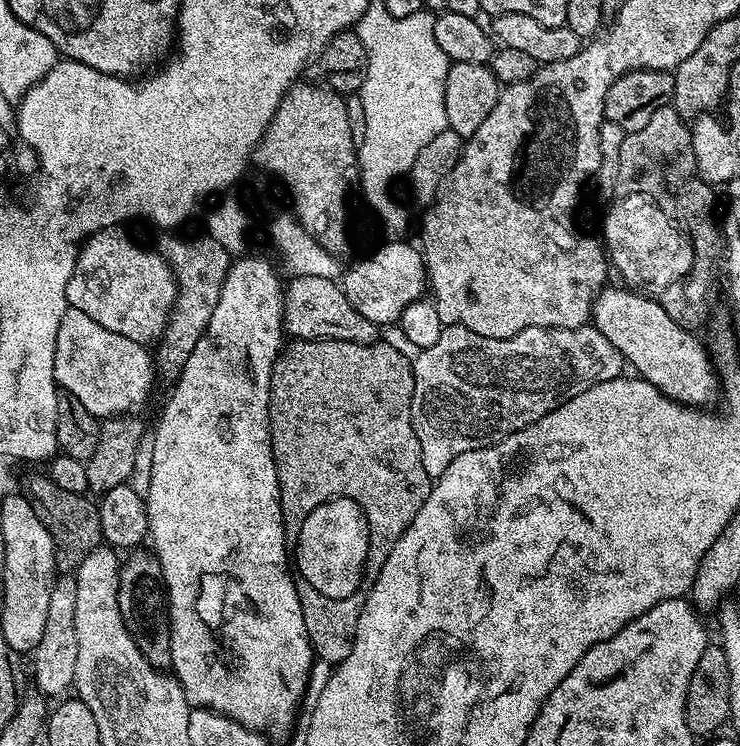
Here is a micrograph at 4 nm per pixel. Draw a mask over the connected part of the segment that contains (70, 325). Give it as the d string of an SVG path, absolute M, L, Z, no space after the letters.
M68 307L58 322L58 338L54 346L54 374L63 391L74 394L90 414L98 418L135 413L152 392L154 356L147 347L137 346L130 338L104 330L82 310Z

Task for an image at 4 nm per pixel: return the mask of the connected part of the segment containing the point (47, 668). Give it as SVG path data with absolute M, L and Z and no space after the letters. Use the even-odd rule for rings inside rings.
M60 574L52 583L50 607L46 613L46 627L38 646L31 652L32 676L36 679L37 693L45 697L60 698L75 685L74 666L78 666L78 638L74 630L74 609L78 603L78 582L75 575ZM64 692L64 693L63 693Z

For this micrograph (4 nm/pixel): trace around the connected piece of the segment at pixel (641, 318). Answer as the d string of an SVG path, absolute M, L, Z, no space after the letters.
M605 286L592 304L591 323L622 353L631 371L650 382L662 394L690 408L712 406L721 395L720 377L713 357L704 349L695 331L678 326L661 306L659 299L641 294L628 286Z

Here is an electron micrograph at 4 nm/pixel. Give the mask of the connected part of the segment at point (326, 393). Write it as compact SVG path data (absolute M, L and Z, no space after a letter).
M293 339L281 351L280 357L274 362L272 377L270 378L268 429L272 439L272 453L276 463L278 486L280 487L284 541L288 549L295 549L302 522L306 518L306 514L310 514L310 510L314 510L314 506L326 502L332 496L345 496L354 502L358 502L358 506L364 511L364 517L368 523L368 553L364 563L363 579L371 582L378 578L390 550L394 550L394 546L398 542L398 538L402 538L406 526L410 526L410 522L414 522L414 514L418 514L418 510L422 510L422 506L426 502L434 483L433 477L426 474L426 466L422 466L422 446L418 446L418 434L414 434L414 426L410 418L410 402L413 398L414 374L412 373L412 360L407 355L399 353L394 347L383 342L359 344L358 342L346 342L345 340Z

